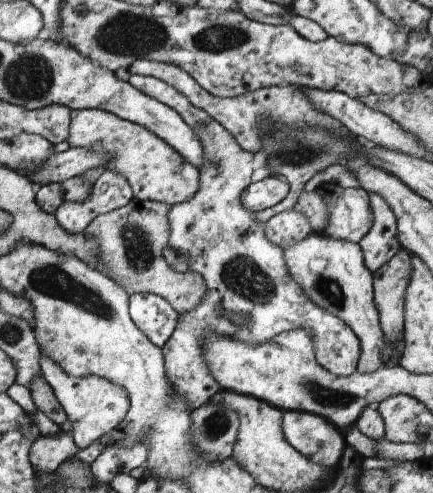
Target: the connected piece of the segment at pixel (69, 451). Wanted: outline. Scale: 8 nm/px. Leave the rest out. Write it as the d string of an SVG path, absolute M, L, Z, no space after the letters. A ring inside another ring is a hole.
M62 431L51 437L36 436L28 451L33 472L52 474L60 463L76 454L73 438Z

